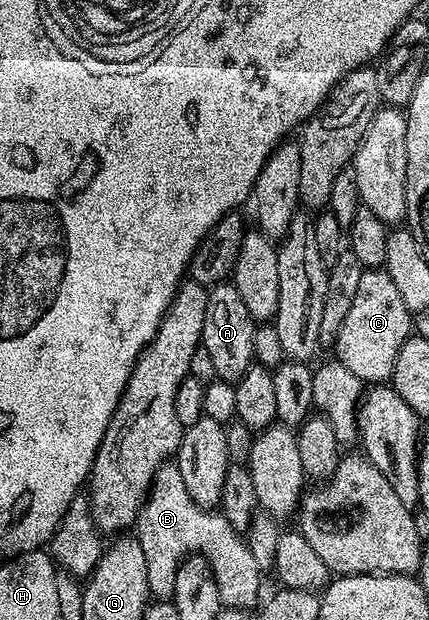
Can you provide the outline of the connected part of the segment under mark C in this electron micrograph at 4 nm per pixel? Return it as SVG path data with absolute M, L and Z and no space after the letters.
M363 269L360 276L360 288L357 289L356 296L353 297L352 308L349 309L348 316L344 319L344 324L340 325L338 339L336 341L337 361L352 372L364 384L382 384L394 377L394 365L396 356L400 356L400 348L406 343L407 338L412 334L412 315L409 308L400 300L400 291L396 284L392 284L392 276L386 273L385 269L377 270Z

